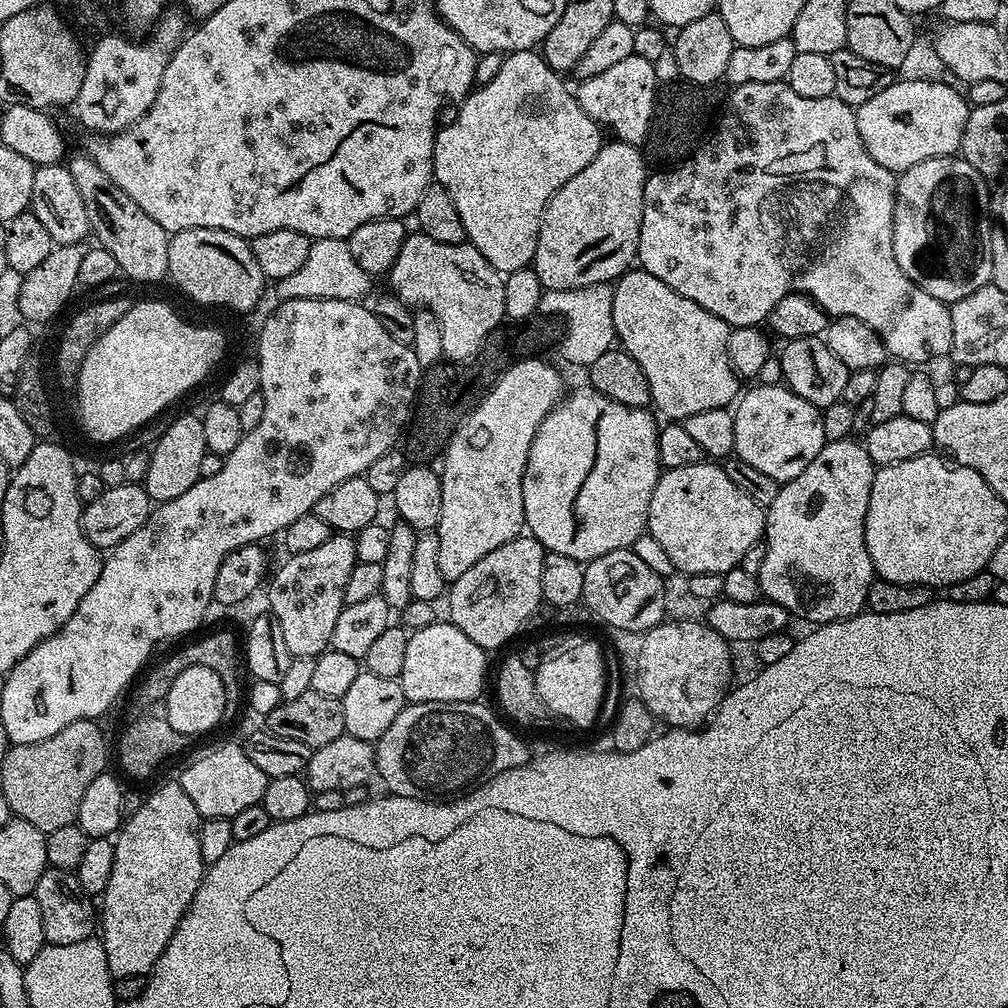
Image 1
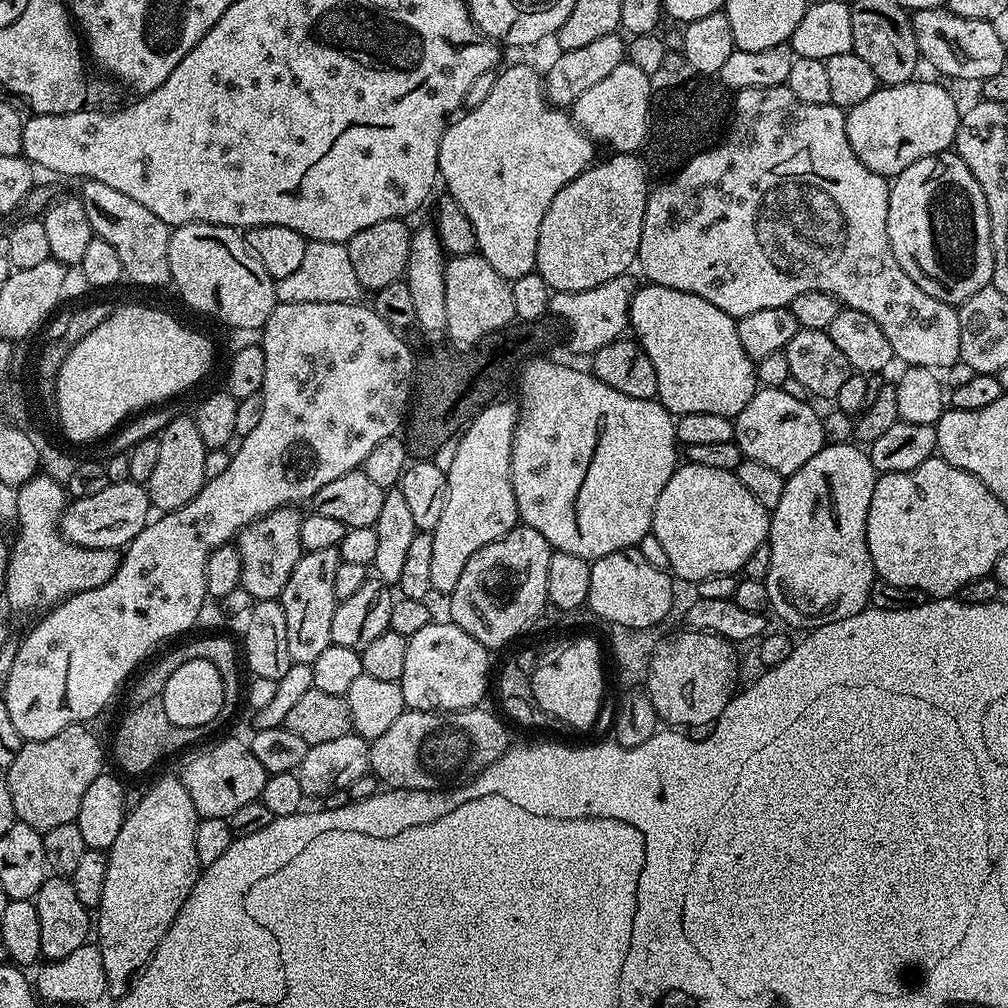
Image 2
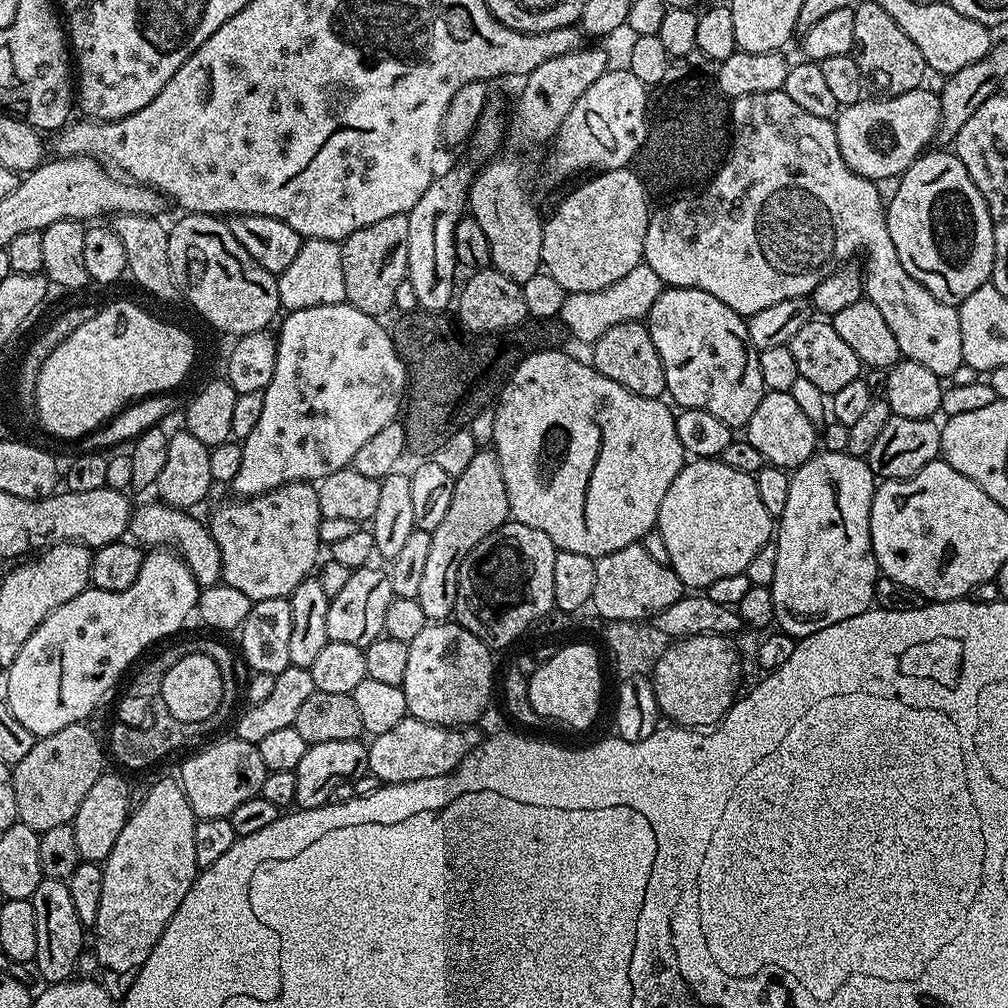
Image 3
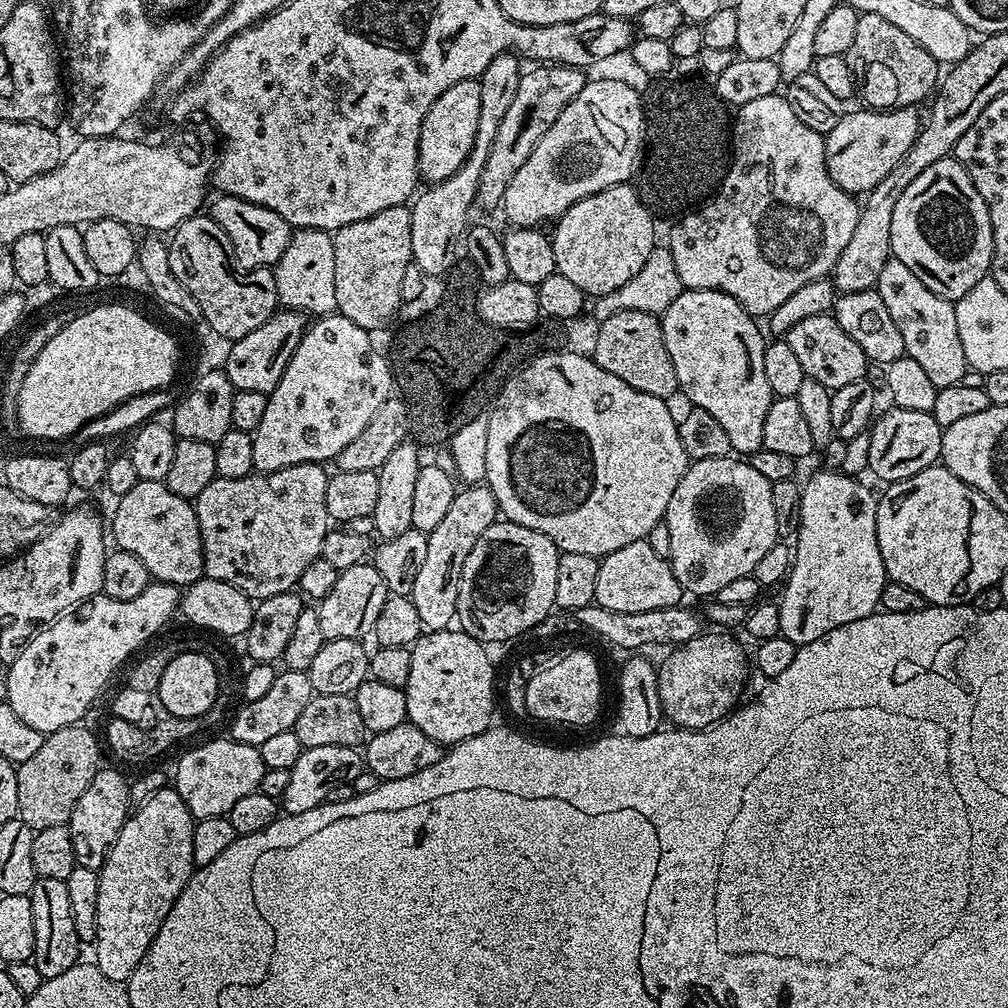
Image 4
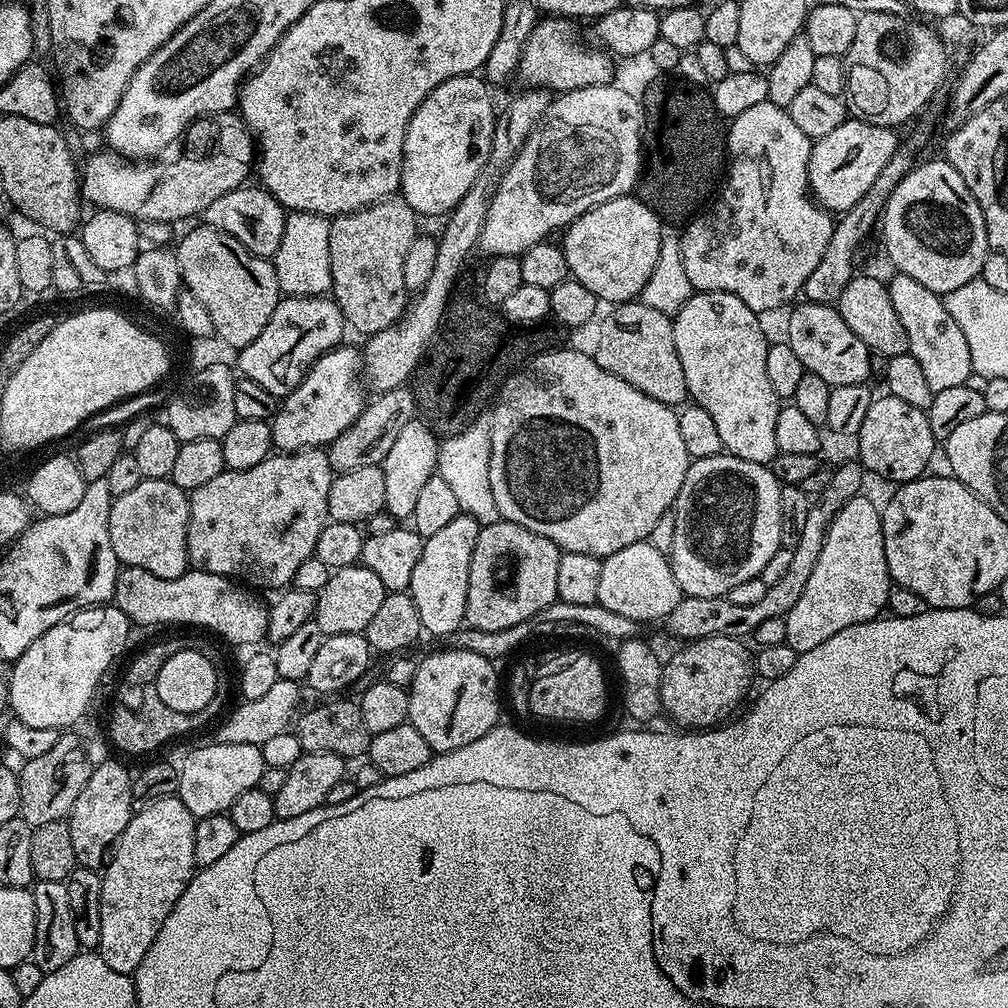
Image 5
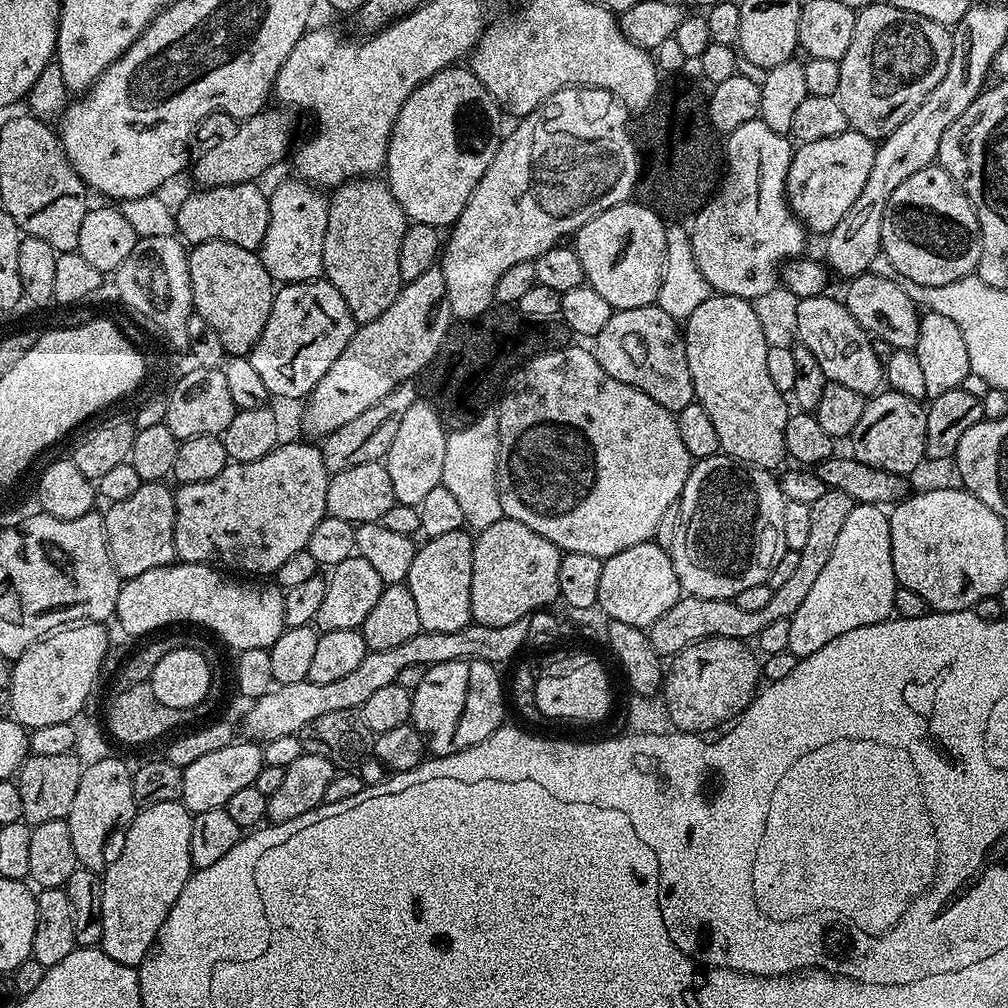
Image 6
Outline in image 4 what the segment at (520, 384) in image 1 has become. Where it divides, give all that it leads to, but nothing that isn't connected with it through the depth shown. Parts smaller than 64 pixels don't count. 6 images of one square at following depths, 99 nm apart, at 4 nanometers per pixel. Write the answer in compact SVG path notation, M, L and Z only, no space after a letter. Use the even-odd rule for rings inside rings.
M468 486L457 491L454 502L450 502L450 511L442 518L442 522L438 522L438 526L434 526L434 530L428 533L426 558L422 561L422 570L418 570L418 578L414 581L411 595L414 606L418 610L418 618L422 618L428 632L445 631L451 625L448 623L456 620L458 582L462 574L462 566L466 562L466 557L470 555L470 550L474 550L474 542L478 542L478 538L482 538L483 532L496 523L497 519L498 509L492 491L487 486Z

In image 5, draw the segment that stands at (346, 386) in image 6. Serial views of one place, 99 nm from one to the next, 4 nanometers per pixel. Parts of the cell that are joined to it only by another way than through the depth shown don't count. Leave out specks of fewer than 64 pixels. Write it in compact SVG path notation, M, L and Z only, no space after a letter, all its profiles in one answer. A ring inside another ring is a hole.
M543 88L523 90L508 104L508 109L496 117L494 138L488 165L474 178L474 186L466 190L462 202L447 213L444 233L438 236L438 262L434 262L434 274L426 282L424 291L409 303L400 321L391 324L386 330L367 337L365 348L362 348L362 376L365 381L372 380L377 393L395 388L403 388L413 379L413 372L419 366L420 351L424 348L428 336L440 330L444 322L444 313L448 310L450 297L453 295L452 283L460 276L464 268L464 259L477 247L484 223L488 217L488 207L492 194L496 190L496 181L504 169L512 163L513 158L522 150L529 134L535 130L545 112L548 111L550 96Z

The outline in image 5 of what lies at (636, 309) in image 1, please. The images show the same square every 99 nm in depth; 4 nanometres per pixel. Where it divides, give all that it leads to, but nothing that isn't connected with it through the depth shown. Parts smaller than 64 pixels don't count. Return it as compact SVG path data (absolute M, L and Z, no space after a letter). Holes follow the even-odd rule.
M696 292L689 296L688 301L672 317L672 325L674 326L674 346L678 349L679 360L682 361L682 374L686 374L686 386L688 387L691 403L702 406L702 410L708 411L711 420L716 423L718 435L722 438L724 452L729 456L746 458L746 462L758 462L768 466L771 465L772 460L777 456L774 429L778 422L782 400L781 397L774 394L774 386L770 386L770 377L766 375L766 350L769 344L764 337L765 325L760 325L760 320L761 317L757 312L750 310L750 306L746 306L746 302L742 302L742 298L738 298L734 294L726 294L725 292Z

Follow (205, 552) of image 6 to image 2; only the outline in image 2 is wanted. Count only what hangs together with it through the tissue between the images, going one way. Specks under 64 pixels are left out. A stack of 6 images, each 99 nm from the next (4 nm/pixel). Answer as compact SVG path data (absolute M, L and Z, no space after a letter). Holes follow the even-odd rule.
M296 506L279 508L270 514L260 516L253 524L247 524L240 531L234 543L242 558L240 587L251 594L253 601L274 600L281 594L290 578L290 570L300 560L304 547L300 541L300 531L304 516Z

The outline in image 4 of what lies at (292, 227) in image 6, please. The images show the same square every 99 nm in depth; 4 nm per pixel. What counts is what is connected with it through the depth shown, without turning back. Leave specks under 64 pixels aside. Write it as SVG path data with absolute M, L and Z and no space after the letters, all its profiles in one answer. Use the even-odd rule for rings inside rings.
M317 228L293 231L286 254L274 266L276 298L285 309L319 318L336 312L334 298L334 242Z

